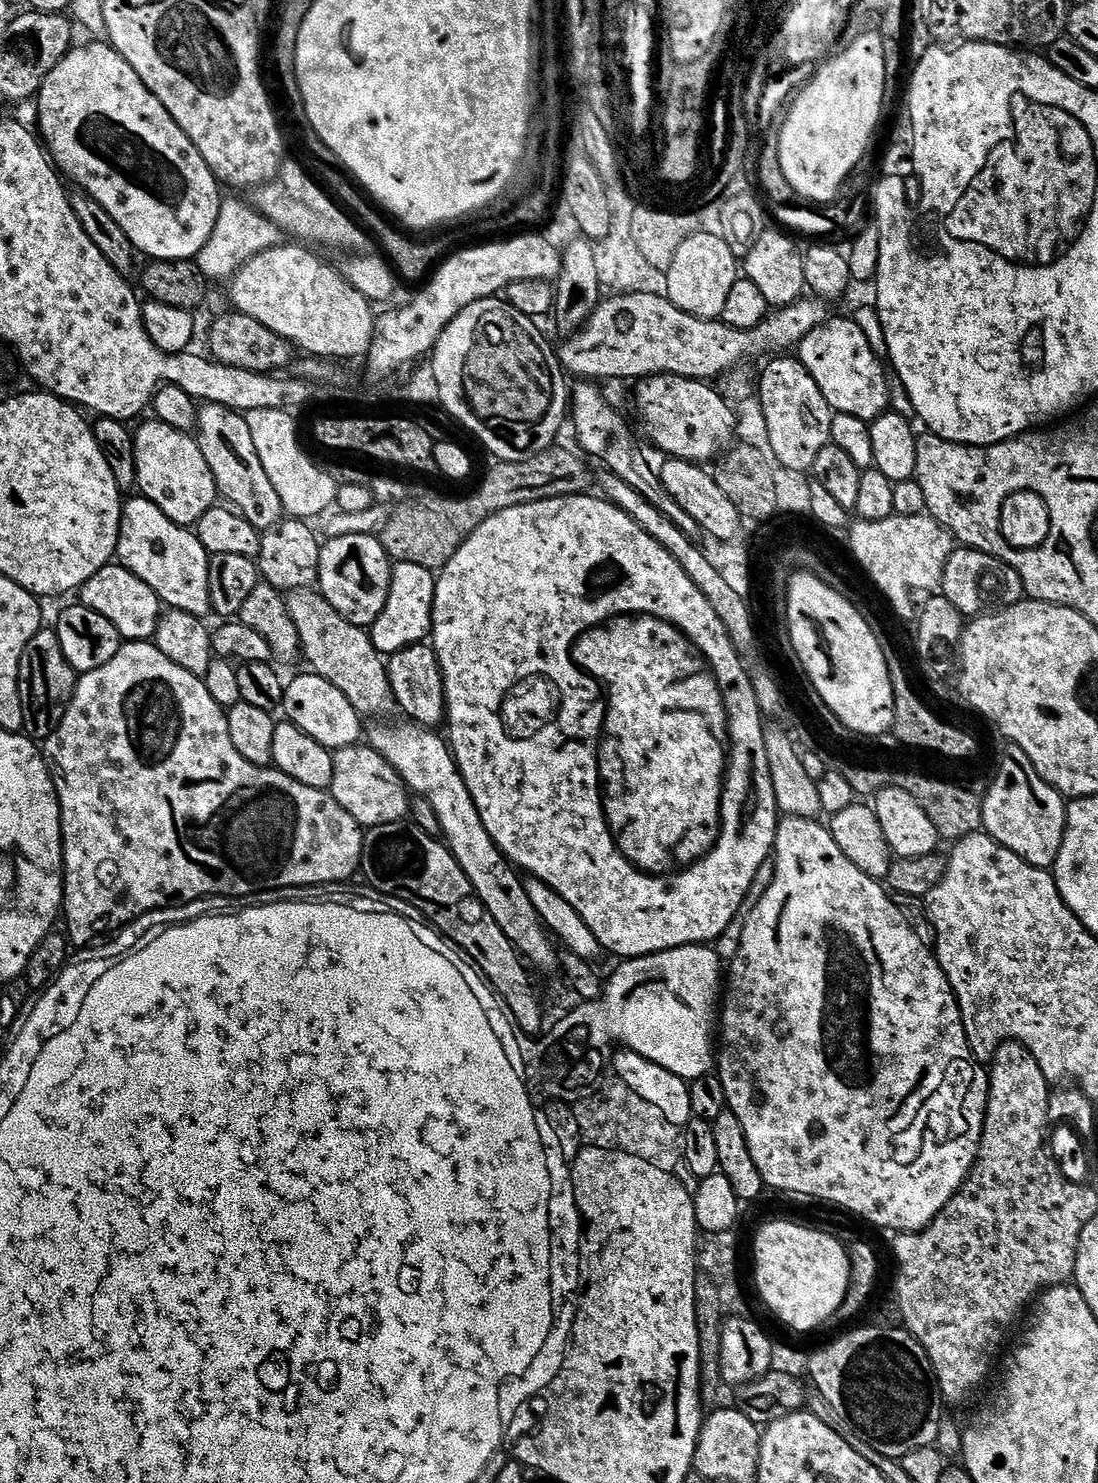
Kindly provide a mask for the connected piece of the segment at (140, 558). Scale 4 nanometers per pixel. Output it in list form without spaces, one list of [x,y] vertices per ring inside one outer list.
[[[133,496],[133,500],[125,499],[122,504],[120,537],[116,546],[119,563],[152,587],[169,609],[177,608],[199,618],[206,617],[207,612],[213,611],[208,589],[208,551],[195,531],[166,518],[166,514],[145,496]]]

